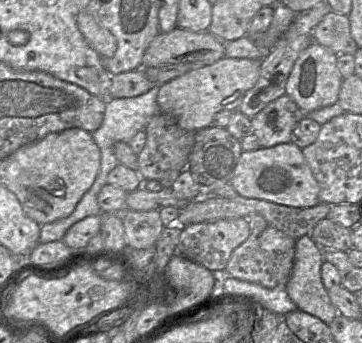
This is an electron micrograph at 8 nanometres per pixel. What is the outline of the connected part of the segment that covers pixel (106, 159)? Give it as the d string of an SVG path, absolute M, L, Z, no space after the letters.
M155 85L148 92L136 97L112 99L105 105L106 108L103 122L101 126L92 133L92 137L101 152L101 165L99 173L93 185L83 195L74 211L68 217L41 225L39 243L60 241L73 224L88 216L101 214L101 209L97 201L98 194L103 186L107 184L109 173L119 164L118 159L114 155L114 144L119 141L129 143L137 132L145 130L153 116L161 113L157 103L159 86L160 85Z

